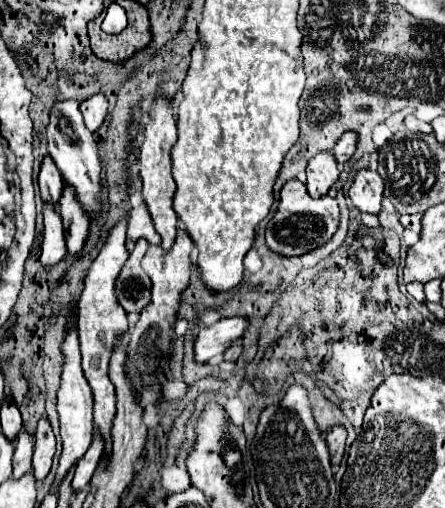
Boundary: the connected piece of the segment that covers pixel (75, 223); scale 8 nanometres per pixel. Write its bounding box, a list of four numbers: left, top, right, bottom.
[59,185,89,257]

